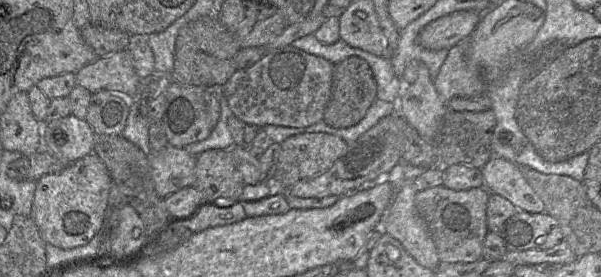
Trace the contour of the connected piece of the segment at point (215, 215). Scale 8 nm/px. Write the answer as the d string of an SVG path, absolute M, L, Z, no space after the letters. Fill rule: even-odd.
M241 201L229 207L203 206L197 209L181 225L193 233L208 228L233 224L246 218L246 213Z

